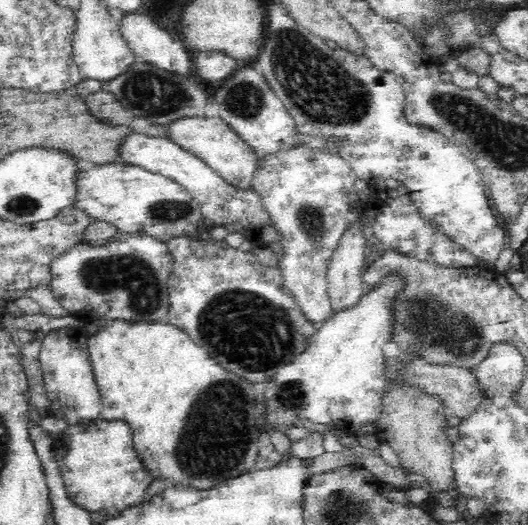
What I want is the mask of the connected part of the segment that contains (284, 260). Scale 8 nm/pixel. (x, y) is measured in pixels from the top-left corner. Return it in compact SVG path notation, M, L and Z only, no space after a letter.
M302 148L267 155L261 172L258 172L251 184L264 199L266 209L272 213L278 229L285 236L285 243L282 244L283 253L278 255L284 283L286 283L296 306L316 331L335 313L327 295L325 272L330 253L336 248L342 233L355 219L356 211L362 206L362 200L354 187L355 180L355 174L349 163L339 154Z

